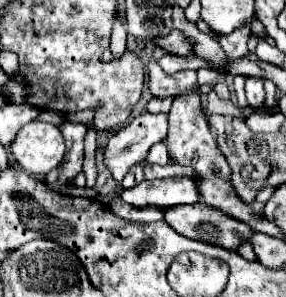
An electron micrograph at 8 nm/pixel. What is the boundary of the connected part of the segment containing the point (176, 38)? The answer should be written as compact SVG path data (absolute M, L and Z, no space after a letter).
M174 31L174 33L168 33L166 37L156 37L152 41L156 47L164 49L166 53L174 53L174 55L186 55L192 47L188 43L188 39L180 33L180 31Z

